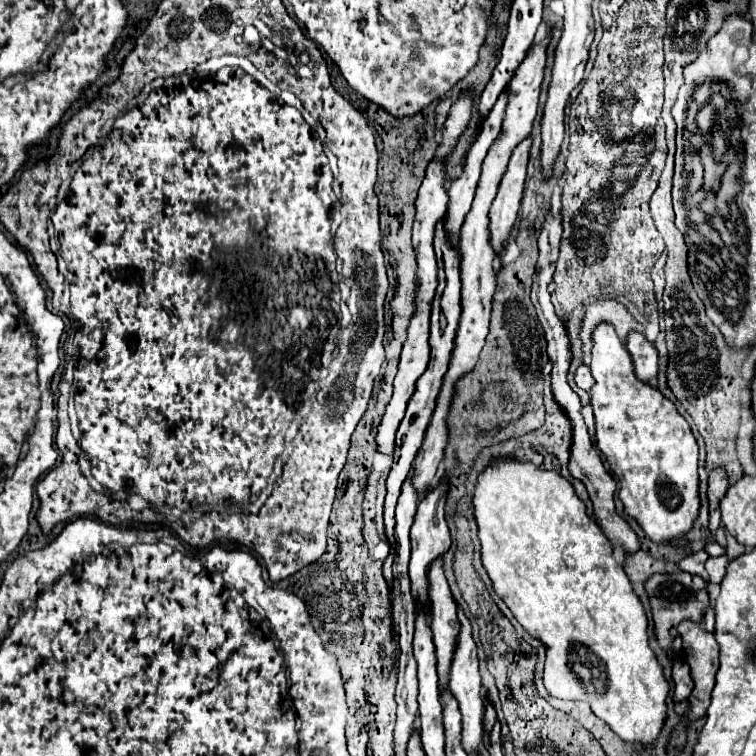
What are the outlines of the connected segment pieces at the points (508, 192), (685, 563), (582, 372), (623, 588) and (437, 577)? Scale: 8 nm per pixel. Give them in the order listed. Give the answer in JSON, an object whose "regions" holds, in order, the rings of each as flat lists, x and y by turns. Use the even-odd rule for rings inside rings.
{"regions":[[[528,135,520,145,514,149,508,169,500,181,498,195,490,207,488,213,488,231,490,231,490,245,496,253,496,261,500,261,500,253,510,237,510,231,516,223,518,209,520,209,520,199,524,193,524,181,526,181,526,165,530,159,530,147,532,147,532,137]],[[698,551,698,553,692,553,692,555,684,557,684,559,678,563,678,567,680,567,682,571,688,571,688,573,692,573,692,575,706,577,704,563,706,563,706,559,708,559,708,557,710,557,710,555,708,555,706,551]],[[580,365,578,371,576,371,576,375,574,375,574,381,576,381,576,385,578,385,580,389,584,389,584,391,592,389,594,377,590,375,590,367,588,367,588,365]],[[496,461,492,463,484,473,480,473,478,477,478,485,474,491,474,517,478,523,478,537,482,543,482,563,492,579,494,591,498,593,498,597,508,605,508,609,512,611,512,615,516,617,516,621,530,633,534,635,538,641,544,643,546,647,546,665,544,665,544,687,548,689,548,693,556,699,568,699,568,701,586,701,592,711,612,727,612,731,626,743,632,745,642,745,642,747,650,747,650,743,656,741,656,737,660,735,660,731,664,729,666,723,666,697,670,693,670,685,662,673,662,667,648,643,648,619,646,619,646,611,638,599,638,595,634,593,628,575,624,573,622,567,618,567,618,563,614,561,612,555,612,545,606,539,606,535,602,533,602,529,586,515,586,507,580,501,580,497,574,493,574,487,570,485,568,479,564,479,562,475,554,473,554,471,542,471,532,463,518,463,518,461]],[[444,557,432,561,428,569,428,601,430,601,430,623,434,633,434,647,438,657,438,677,440,687,448,687,448,663,452,661,452,647,456,641,456,631,460,631,456,619,456,603,452,599,446,575]]]}

